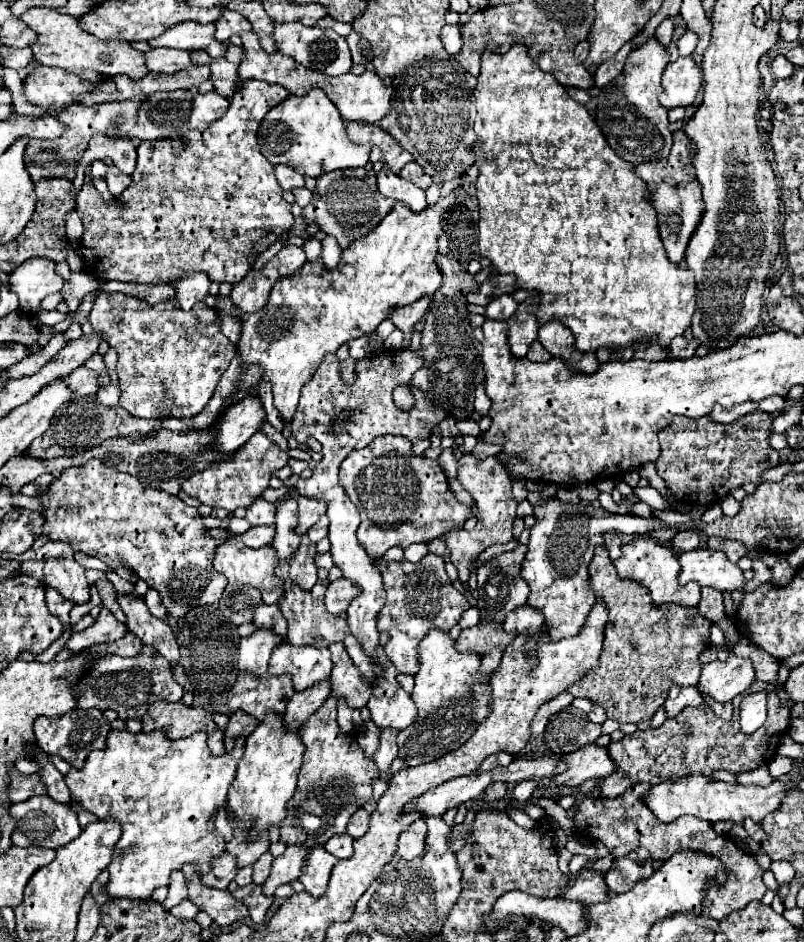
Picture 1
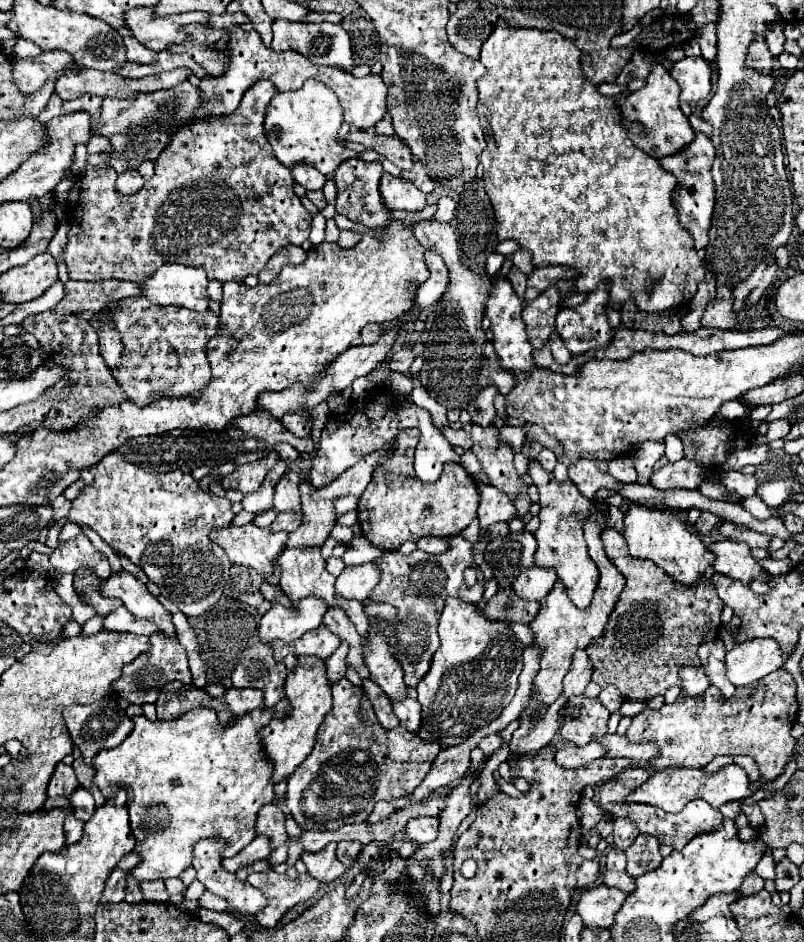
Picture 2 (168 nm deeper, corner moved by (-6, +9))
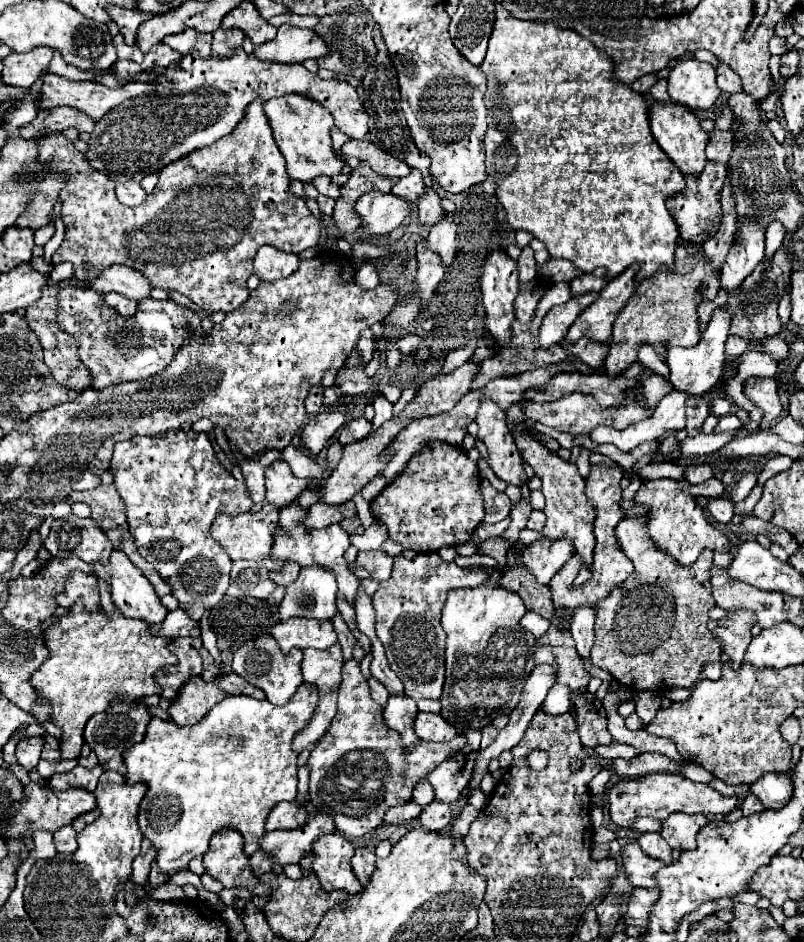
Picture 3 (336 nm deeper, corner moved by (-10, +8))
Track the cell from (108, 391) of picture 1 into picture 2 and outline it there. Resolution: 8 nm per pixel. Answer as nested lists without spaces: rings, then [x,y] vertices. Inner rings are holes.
[[[100,312],[98,318],[100,318],[100,322],[102,322],[102,332],[98,334],[102,358],[104,358],[104,362],[106,362],[110,368],[116,368],[116,366],[120,364],[120,358],[122,358],[122,342],[120,342],[120,336],[118,336],[118,332],[114,330],[114,326],[106,322],[104,312]]]

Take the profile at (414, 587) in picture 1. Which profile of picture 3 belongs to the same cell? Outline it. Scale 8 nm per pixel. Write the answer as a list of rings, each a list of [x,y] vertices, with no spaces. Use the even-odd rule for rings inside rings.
[[[436,551],[418,553],[414,559],[406,559],[402,555],[394,557],[394,569],[390,579],[380,583],[380,589],[372,597],[372,605],[376,609],[376,635],[384,645],[388,665],[404,683],[404,691],[412,699],[440,699],[444,685],[444,649],[446,649],[446,633],[440,625],[440,613],[446,603],[446,595],[458,587],[476,587],[488,579],[484,569],[466,571],[456,563],[444,561]]]

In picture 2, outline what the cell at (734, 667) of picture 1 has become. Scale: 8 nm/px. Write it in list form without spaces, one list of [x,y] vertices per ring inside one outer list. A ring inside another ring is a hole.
[[[772,638],[746,640],[726,654],[726,678],[734,686],[754,684],[778,670],[788,656]]]

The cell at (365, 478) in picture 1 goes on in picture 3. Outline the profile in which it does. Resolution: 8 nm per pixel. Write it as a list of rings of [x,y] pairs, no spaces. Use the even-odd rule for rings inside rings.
[[[432,441],[418,451],[406,469],[372,501],[372,513],[378,523],[388,527],[390,539],[416,553],[466,543],[484,519],[478,467],[462,447]]]

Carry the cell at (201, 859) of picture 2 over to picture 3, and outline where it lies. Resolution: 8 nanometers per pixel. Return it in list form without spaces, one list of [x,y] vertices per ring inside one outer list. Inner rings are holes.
[[[224,829],[210,839],[210,849],[204,855],[204,867],[206,873],[224,887],[246,887],[253,896],[268,897],[270,886],[256,879],[248,859],[242,835],[234,829]]]

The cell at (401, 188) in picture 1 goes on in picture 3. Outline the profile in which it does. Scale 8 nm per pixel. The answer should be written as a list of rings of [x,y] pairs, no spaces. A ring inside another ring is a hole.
[[[370,191],[356,201],[352,211],[362,219],[364,239],[370,239],[400,227],[410,215],[410,205],[392,193],[382,195],[380,191]]]

